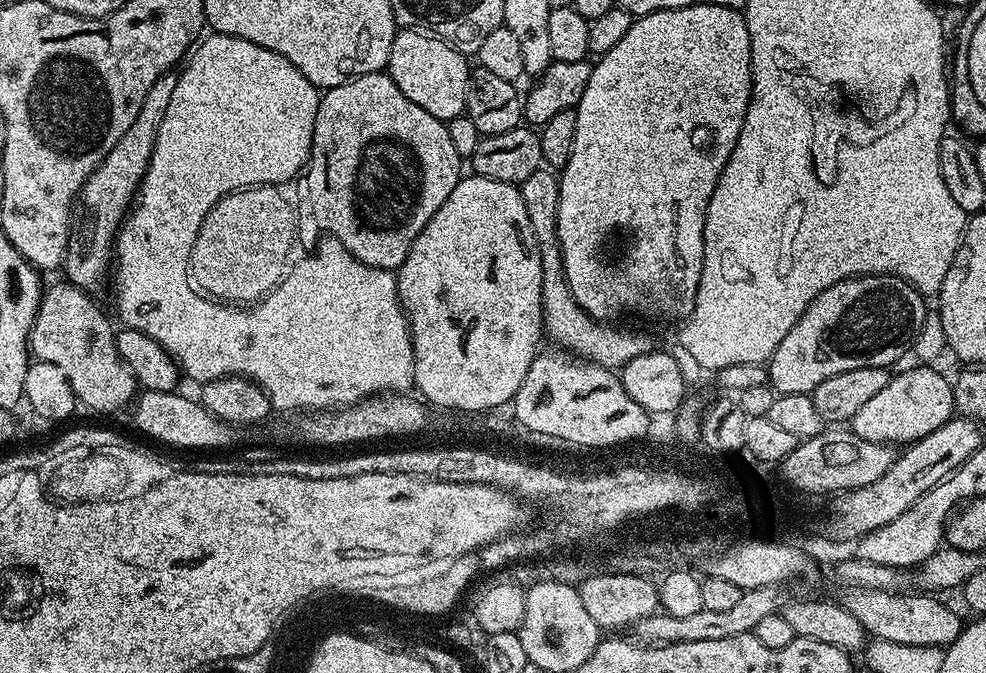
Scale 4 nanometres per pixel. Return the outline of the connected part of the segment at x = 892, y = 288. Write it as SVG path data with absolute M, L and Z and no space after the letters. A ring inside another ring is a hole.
M851 276L822 290L822 294L818 294L818 298L814 298L814 302L810 302L810 306L806 306L802 318L798 318L798 322L794 326L790 326L790 334L786 334L786 338L782 338L782 342L778 342L772 359L767 361L768 384L780 394L810 394L818 386L818 382L826 382L826 378L834 378L834 374L842 374L845 370L862 370L862 366L878 366L879 368L892 366L895 360L903 358L907 348L909 351L913 347L916 336L922 330L930 313L930 308L927 308L924 303L926 303L924 293L919 292L910 282L897 276Z

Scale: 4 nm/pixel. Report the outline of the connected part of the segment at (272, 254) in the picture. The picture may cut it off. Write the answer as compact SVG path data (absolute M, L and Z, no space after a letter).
M273 185L236 189L209 210L206 224L198 238L198 250L194 252L194 270L203 293L228 304L253 304L275 289L287 275L290 252L296 240L296 214L293 205L290 206L280 190Z

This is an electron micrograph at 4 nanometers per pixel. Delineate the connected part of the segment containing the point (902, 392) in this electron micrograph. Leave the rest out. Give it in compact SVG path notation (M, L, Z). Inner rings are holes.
M915 366L889 379L888 384L875 398L870 398L850 422L850 431L866 442L907 446L921 440L926 434L938 430L948 420L953 419L952 386L949 377L935 372L932 366Z

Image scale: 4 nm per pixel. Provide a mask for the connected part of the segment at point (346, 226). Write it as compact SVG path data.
M387 71L371 72L355 76L321 95L318 114L314 118L312 153L306 165L306 200L321 233L338 238L354 258L370 267L395 270L406 254L410 254L414 238L418 238L426 222L434 218L438 206L450 198L450 190L454 190L462 178L460 164L462 157L450 143L447 123L410 102Z

